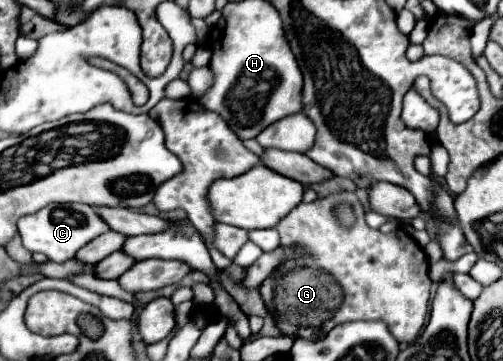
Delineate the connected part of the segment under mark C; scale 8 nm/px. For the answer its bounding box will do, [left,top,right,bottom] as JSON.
[18,203,108,261]

